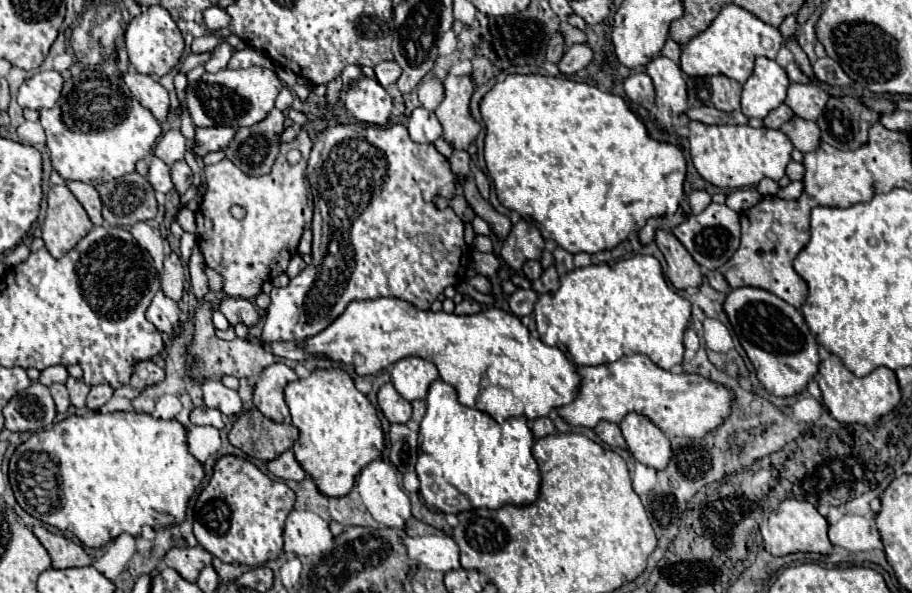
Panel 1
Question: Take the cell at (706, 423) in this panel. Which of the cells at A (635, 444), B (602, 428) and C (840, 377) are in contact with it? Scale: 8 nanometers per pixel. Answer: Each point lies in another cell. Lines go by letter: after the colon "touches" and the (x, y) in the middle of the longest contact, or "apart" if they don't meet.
A: touches (649, 420)
B: touches (605, 420)
C: apart

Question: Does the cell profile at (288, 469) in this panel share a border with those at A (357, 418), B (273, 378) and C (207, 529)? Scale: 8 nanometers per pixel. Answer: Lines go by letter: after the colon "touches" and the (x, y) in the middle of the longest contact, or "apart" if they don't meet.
A: touches (298, 463)
B: apart
C: touches (282, 479)

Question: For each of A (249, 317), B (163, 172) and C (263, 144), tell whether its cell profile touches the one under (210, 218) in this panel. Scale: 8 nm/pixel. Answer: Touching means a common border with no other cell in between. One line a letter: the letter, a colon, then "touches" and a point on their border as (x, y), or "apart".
A: touches (239, 296)
B: apart
C: touches (254, 176)

